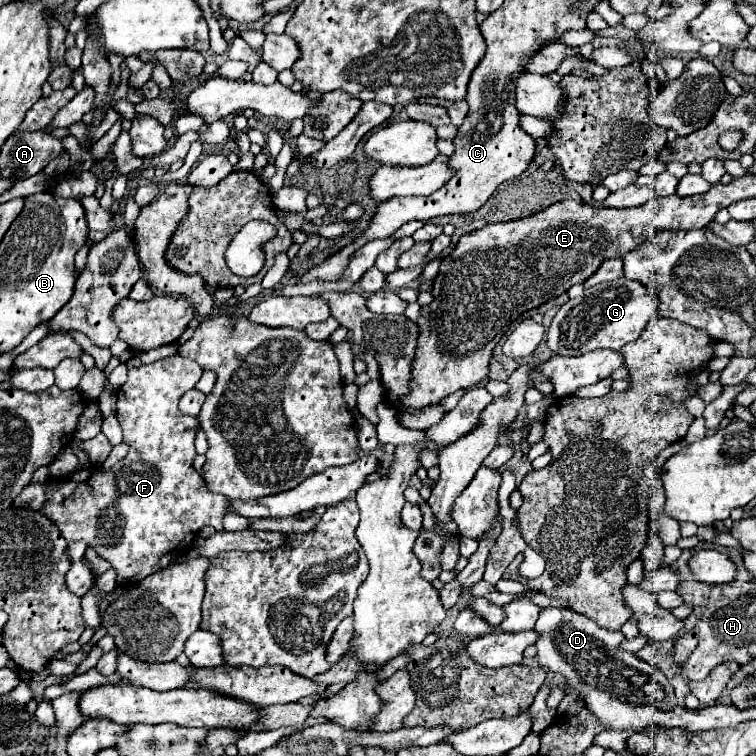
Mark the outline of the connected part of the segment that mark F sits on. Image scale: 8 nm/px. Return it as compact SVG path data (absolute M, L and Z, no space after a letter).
M172 355L130 369L128 381L116 391L116 419L122 425L124 441L130 445L130 453L112 469L104 471L100 467L84 467L74 471L66 479L50 479L46 483L48 495L40 511L52 519L66 543L84 541L104 561L108 561L118 575L118 585L132 585L146 575L156 573L156 569L164 569L178 557L178 551L186 543L190 551L200 527L212 525L216 531L224 531L222 517L230 507L230 499L222 493L208 491L204 479L192 467L196 455L194 437L198 429L198 419L182 415L178 411L180 397L198 383L202 373L204 369L200 369L196 361L182 355Z

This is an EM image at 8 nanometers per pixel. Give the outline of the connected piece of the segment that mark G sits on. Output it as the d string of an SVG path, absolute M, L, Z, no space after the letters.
M614 279L604 285L594 285L586 289L580 297L566 301L554 315L548 329L548 347L558 355L584 355L594 349L622 349L640 337L646 325L656 317L658 297L648 291L648 287L634 279Z

